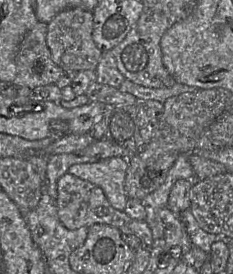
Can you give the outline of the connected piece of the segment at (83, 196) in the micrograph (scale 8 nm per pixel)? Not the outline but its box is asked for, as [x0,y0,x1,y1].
[56,174,154,248]

